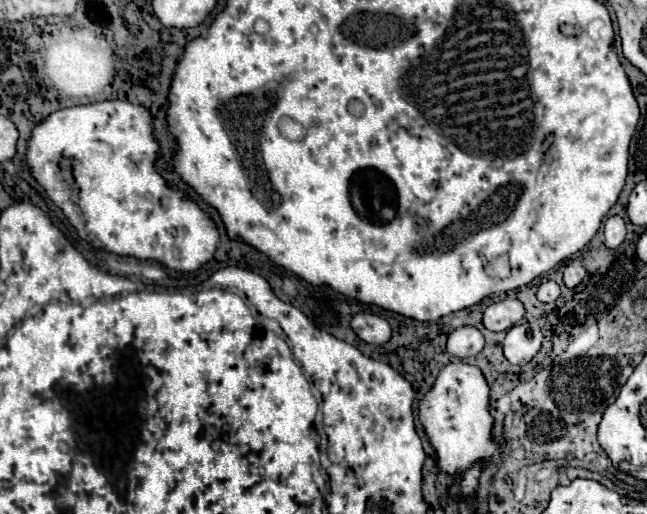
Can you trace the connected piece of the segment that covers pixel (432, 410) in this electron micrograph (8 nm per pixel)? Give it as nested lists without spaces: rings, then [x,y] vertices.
[[[465,362],[447,364],[421,400],[419,418],[437,452],[437,466],[447,474],[463,472],[461,480],[451,486],[451,496],[473,496],[481,472],[481,458],[489,458],[497,448],[491,440],[493,416],[489,414],[489,386],[481,370]]]

